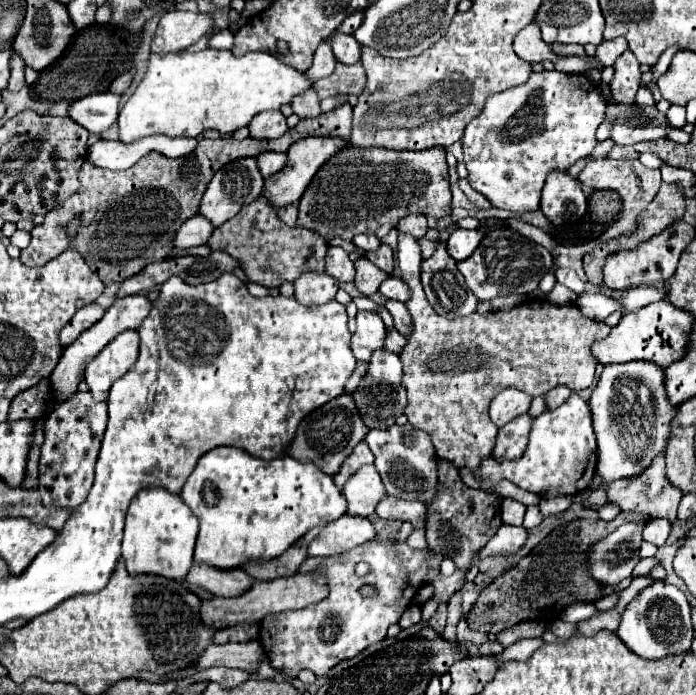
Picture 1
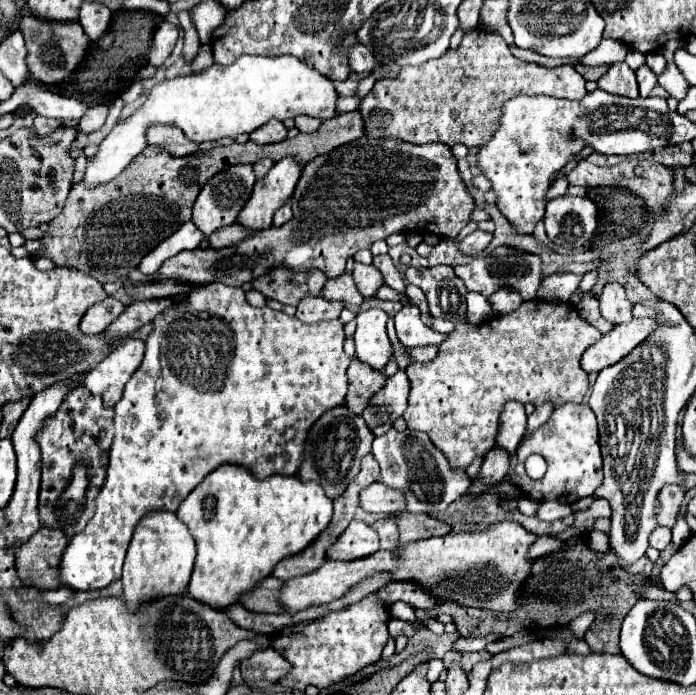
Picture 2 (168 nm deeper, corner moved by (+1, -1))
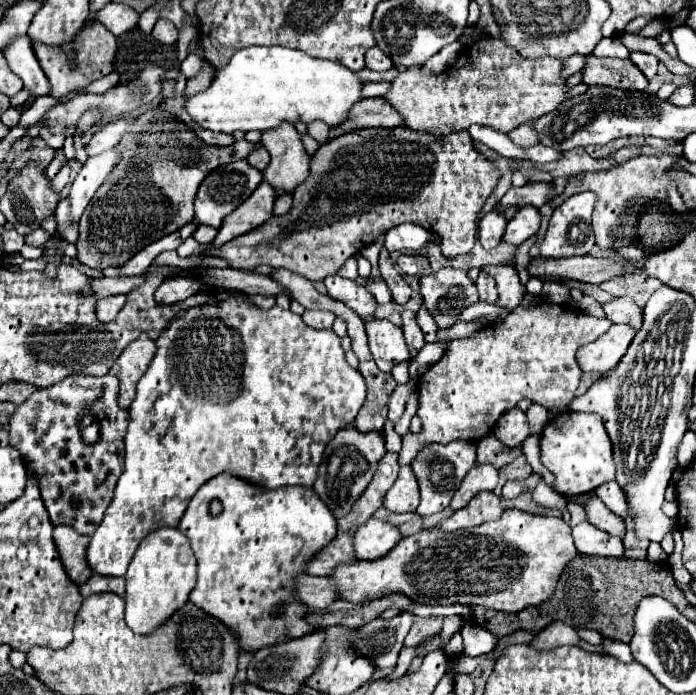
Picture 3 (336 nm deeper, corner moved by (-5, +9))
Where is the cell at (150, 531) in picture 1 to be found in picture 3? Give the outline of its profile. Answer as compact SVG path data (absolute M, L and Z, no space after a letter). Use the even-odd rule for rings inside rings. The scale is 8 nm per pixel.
M177 527L157 529L147 535L139 545L129 569L127 569L127 591L125 591L125 621L127 627L137 635L147 635L159 629L175 611L179 611L197 581L197 561L191 551L189 539Z

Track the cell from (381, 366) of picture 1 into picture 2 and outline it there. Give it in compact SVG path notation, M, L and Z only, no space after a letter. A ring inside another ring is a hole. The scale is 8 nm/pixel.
M397 371L395 375L387 377L385 387L369 399L369 405L363 411L363 419L367 427L375 435L385 435L397 417L403 415L407 409L407 395L409 395L409 379L405 371Z

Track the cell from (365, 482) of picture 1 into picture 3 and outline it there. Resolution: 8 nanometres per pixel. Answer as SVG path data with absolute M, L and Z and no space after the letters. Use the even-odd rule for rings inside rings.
M401 467L395 485L385 495L385 507L393 513L415 513L419 505L419 481L411 467Z

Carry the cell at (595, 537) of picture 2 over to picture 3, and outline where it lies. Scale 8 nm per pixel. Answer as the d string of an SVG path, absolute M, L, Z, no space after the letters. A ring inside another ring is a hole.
M581 523L573 527L575 547L581 555L597 557L623 557L623 543L619 537L611 537L601 529L595 529L591 523Z

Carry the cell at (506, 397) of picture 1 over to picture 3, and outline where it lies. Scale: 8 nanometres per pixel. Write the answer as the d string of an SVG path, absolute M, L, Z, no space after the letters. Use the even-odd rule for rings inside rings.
M511 409L499 417L493 433L505 447L513 449L519 447L531 435L531 429L527 425L525 413L519 409Z

